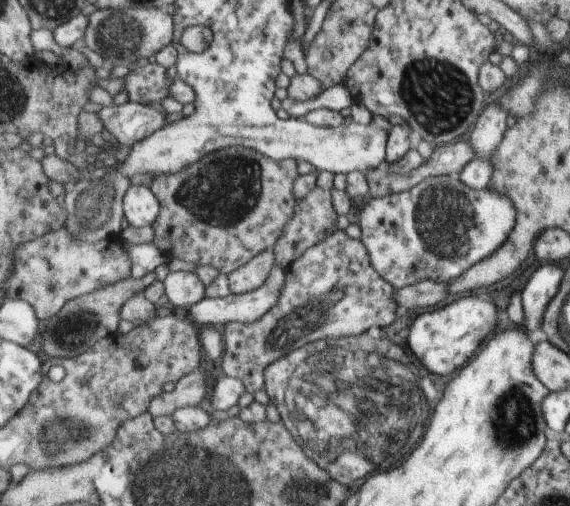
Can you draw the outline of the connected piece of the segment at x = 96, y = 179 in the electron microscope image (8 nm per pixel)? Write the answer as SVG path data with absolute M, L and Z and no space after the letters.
M101 167L92 168L92 171L77 183L66 195L66 208L69 212L67 228L73 236L85 242L100 242L109 236L123 232L124 199L131 189L131 178L112 172Z

